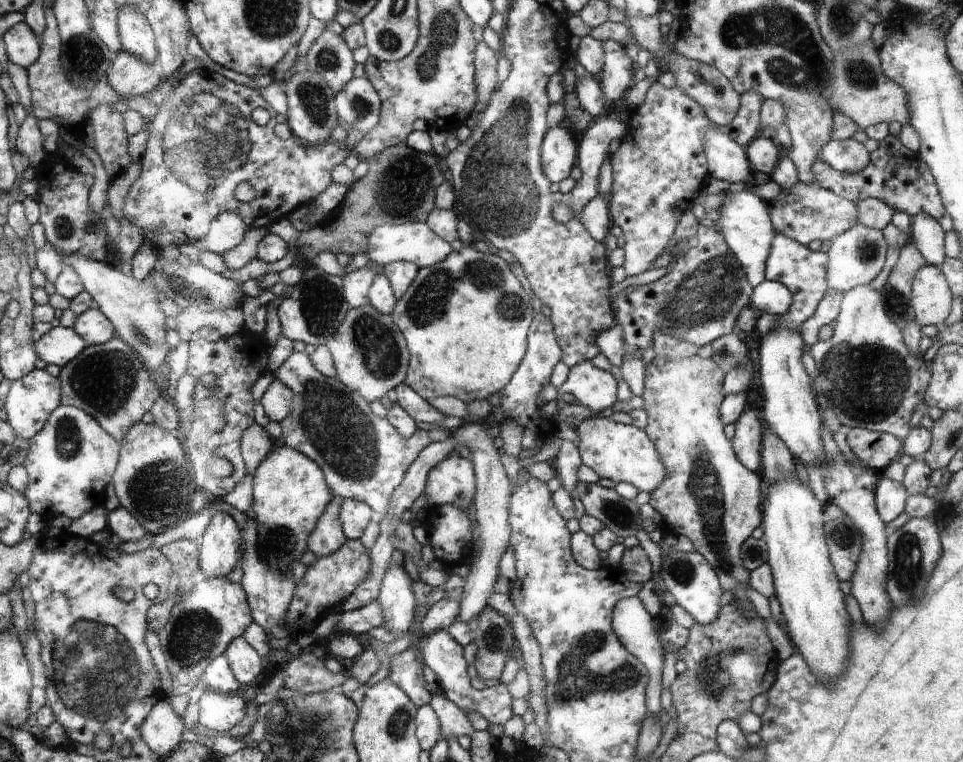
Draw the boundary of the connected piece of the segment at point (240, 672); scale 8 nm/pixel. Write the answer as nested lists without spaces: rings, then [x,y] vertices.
[[[244,636],[234,640],[226,655],[230,658],[232,668],[241,684],[250,684],[262,672],[262,660]]]

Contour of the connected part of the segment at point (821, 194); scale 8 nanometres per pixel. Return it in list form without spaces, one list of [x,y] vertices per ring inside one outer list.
[[[795,182],[788,190],[781,189],[776,198],[765,200],[769,215],[777,234],[790,237],[798,244],[806,245],[810,242],[829,242],[834,237],[846,232],[857,222],[856,203],[842,198],[834,192],[822,188],[818,183],[804,184]]]

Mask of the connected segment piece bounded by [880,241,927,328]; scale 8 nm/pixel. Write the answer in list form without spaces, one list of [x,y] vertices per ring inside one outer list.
[[[904,245],[893,270],[889,274],[887,283],[881,289],[882,300],[888,315],[904,328],[910,322],[917,322],[913,310],[913,280],[922,266],[927,262],[922,253],[914,246]]]

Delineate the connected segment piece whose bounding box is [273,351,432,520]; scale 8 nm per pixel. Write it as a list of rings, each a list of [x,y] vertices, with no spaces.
[[[304,351],[291,353],[273,376],[293,392],[292,410],[279,422],[282,434],[278,442],[316,461],[334,494],[342,499],[364,501],[385,520],[393,492],[405,478],[405,472],[432,443],[429,432],[416,429],[412,438],[402,440],[401,433],[387,417],[378,418],[372,414],[361,393],[341,384],[337,378],[318,372]]]

